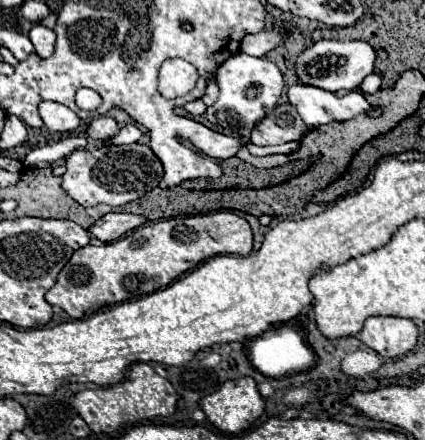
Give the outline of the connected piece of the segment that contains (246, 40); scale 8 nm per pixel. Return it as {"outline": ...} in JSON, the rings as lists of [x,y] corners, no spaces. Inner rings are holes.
{"outline":[[[271,27],[271,29],[263,29],[259,33],[249,33],[241,39],[239,51],[253,55],[253,57],[265,57],[269,51],[277,49],[285,39],[285,31],[281,31],[279,27]]]}

